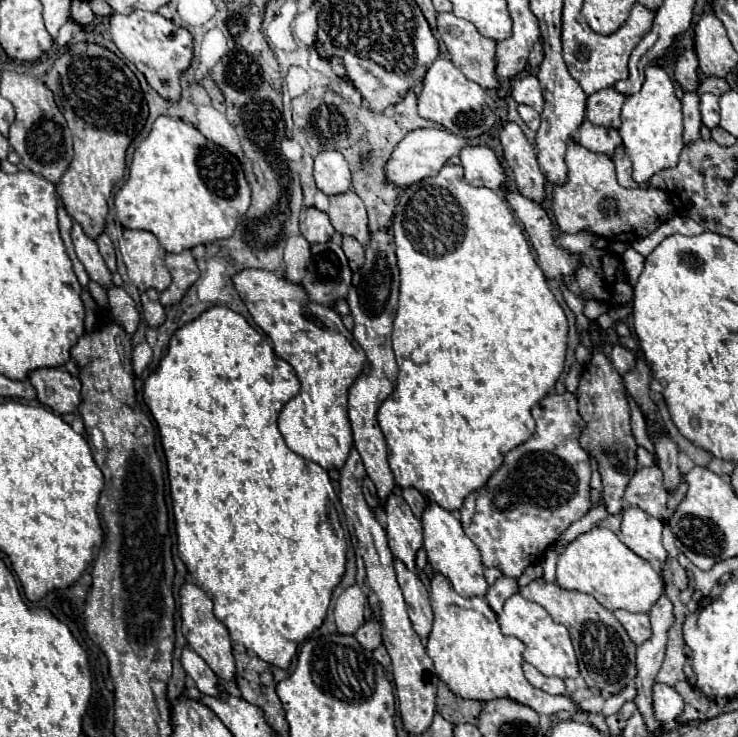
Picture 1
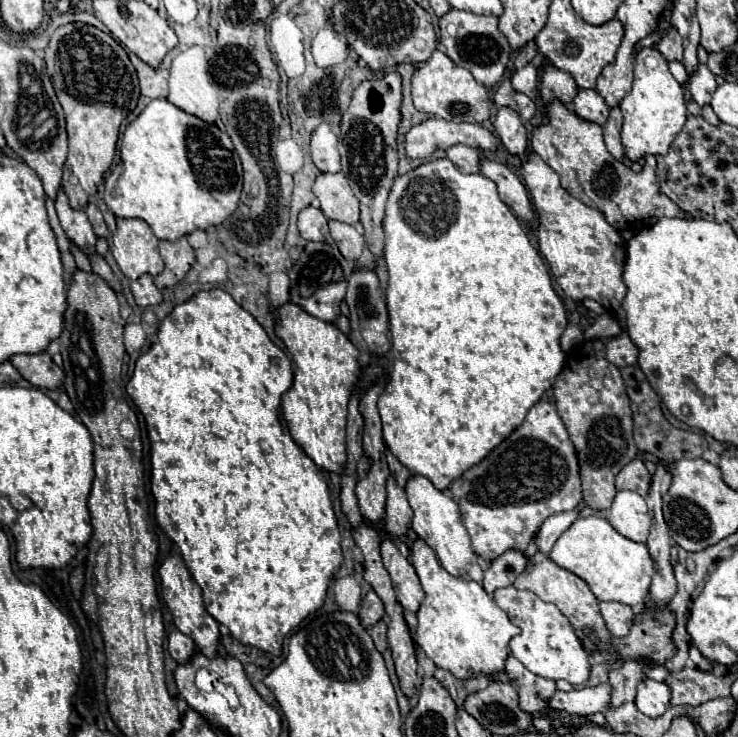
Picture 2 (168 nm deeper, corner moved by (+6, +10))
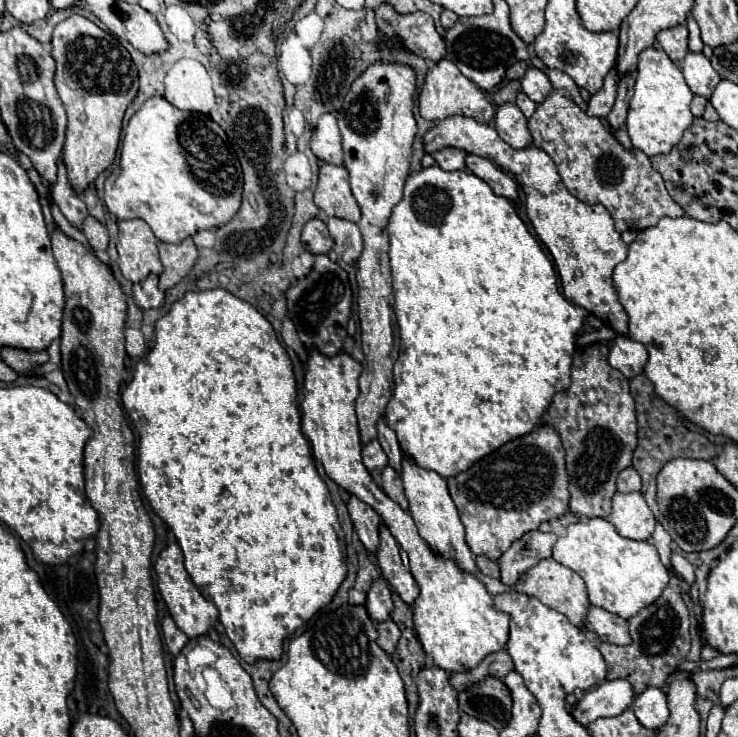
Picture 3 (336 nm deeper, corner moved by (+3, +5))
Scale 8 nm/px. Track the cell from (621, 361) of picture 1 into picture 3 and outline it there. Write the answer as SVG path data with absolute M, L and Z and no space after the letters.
M617 336L613 340L611 352L609 352L609 364L621 370L621 374L625 374L627 378L641 374L647 364L647 358L649 358L647 348L641 342L635 342L625 336Z

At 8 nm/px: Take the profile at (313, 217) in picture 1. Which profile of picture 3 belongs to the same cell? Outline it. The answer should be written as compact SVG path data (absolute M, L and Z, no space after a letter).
M313 218L303 226L301 232L301 242L305 246L305 250L309 250L311 254L327 254L333 246L333 238L329 236L329 230L325 226L323 220Z

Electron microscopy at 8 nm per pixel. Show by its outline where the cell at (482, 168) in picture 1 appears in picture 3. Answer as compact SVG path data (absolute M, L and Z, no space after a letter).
M441 148L431 154L435 164L443 170L465 170L465 152L457 148Z

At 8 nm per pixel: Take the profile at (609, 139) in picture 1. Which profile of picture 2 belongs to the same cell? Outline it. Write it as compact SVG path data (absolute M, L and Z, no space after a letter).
M580 89L576 99L572 101L572 111L578 117L582 117L584 121L592 121L592 123L598 123L598 125L604 127L606 121L608 121L610 107L602 101L602 97L596 91Z

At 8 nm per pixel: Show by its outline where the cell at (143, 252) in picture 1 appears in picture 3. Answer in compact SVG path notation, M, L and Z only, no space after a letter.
M119 220L119 268L131 282L143 282L151 272L161 274L157 238L143 220Z

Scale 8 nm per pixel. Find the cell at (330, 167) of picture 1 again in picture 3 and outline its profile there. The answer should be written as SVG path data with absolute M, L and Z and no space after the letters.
M333 114L319 116L317 128L313 130L313 138L311 138L311 150L323 162L343 164L341 132L337 126L337 118Z

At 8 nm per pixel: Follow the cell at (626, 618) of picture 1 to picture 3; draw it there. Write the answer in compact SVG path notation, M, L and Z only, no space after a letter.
M591 606L585 616L585 622L591 630L595 630L599 634L601 642L629 644L629 622L627 620Z

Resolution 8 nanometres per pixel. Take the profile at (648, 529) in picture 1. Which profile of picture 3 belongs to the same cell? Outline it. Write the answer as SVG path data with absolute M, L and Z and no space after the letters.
M615 492L607 520L617 528L621 536L633 540L649 540L655 528L655 518L639 492Z

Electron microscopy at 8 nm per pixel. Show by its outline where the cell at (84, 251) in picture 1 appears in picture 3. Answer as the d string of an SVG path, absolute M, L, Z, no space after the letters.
M63 160L57 162L57 168L59 168L59 172L57 172L57 182L55 182L53 188L51 188L53 200L55 200L55 204L61 208L61 212L65 214L65 218L67 218L73 226L81 228L81 222L87 218L85 202L83 202L83 198L75 192L75 188L69 184Z

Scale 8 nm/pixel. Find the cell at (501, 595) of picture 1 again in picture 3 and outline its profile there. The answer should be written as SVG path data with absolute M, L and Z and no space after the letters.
M541 530L527 532L523 538L515 540L511 548L499 558L501 580L507 586L515 586L517 578L525 574L525 570L535 566L539 560L551 556L551 548L555 542L557 542L557 536L553 532L543 534Z

